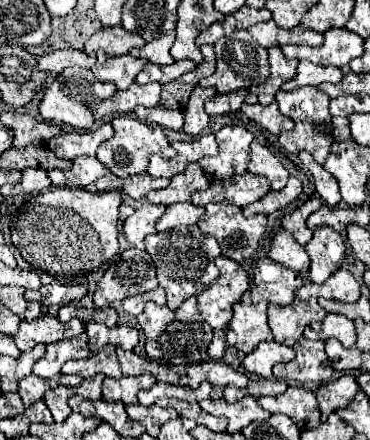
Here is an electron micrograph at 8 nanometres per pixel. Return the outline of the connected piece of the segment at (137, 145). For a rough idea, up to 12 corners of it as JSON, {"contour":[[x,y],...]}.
{"contour":[[128,115],[96,157],[116,177],[146,173],[152,153],[170,159],[160,127]]}

